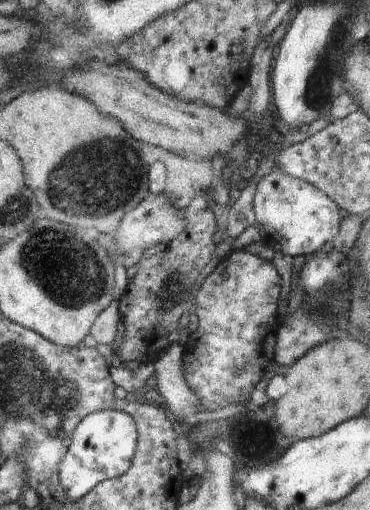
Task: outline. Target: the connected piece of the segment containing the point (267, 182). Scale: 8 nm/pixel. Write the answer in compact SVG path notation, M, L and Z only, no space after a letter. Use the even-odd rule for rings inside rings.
M277 167L258 182L253 208L261 242L268 253L278 251L296 259L317 252L326 242L332 241L343 220L339 206L320 188L310 182L290 178Z

